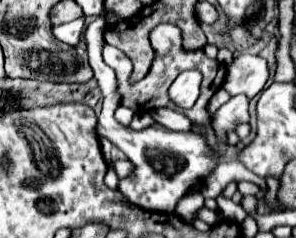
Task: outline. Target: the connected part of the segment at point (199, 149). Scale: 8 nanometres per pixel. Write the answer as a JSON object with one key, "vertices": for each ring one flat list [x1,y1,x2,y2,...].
{"vertices":[[96,18,92,24,88,24,84,40,88,44,88,56,90,66,94,70,102,94,104,94,103,106,98,115,98,136,110,138,116,147,122,150,128,160,134,164,134,170,128,178,118,182,118,190,134,204,152,210,152,212,166,212,172,214,176,208,176,202,190,190,194,190,198,184,202,184,210,172,220,164,218,154,206,144,206,136,200,130,186,130,186,132,174,132,160,124,154,124,142,132,134,132,132,128,124,128,116,122,114,112,120,105,120,96,116,90,116,75,110,66,102,60,102,32,106,28,106,22,102,18]]}

